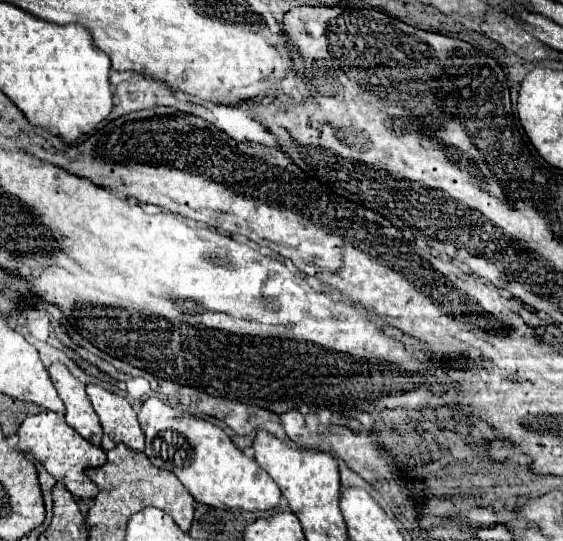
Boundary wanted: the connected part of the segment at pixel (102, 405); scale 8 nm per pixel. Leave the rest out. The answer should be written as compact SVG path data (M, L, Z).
M95 384L87 386L87 396L101 420L101 426L103 426L101 448L111 450L119 442L123 442L129 448L143 452L145 434L139 426L137 414L131 408L131 404L125 398L121 398L101 386L95 386Z

